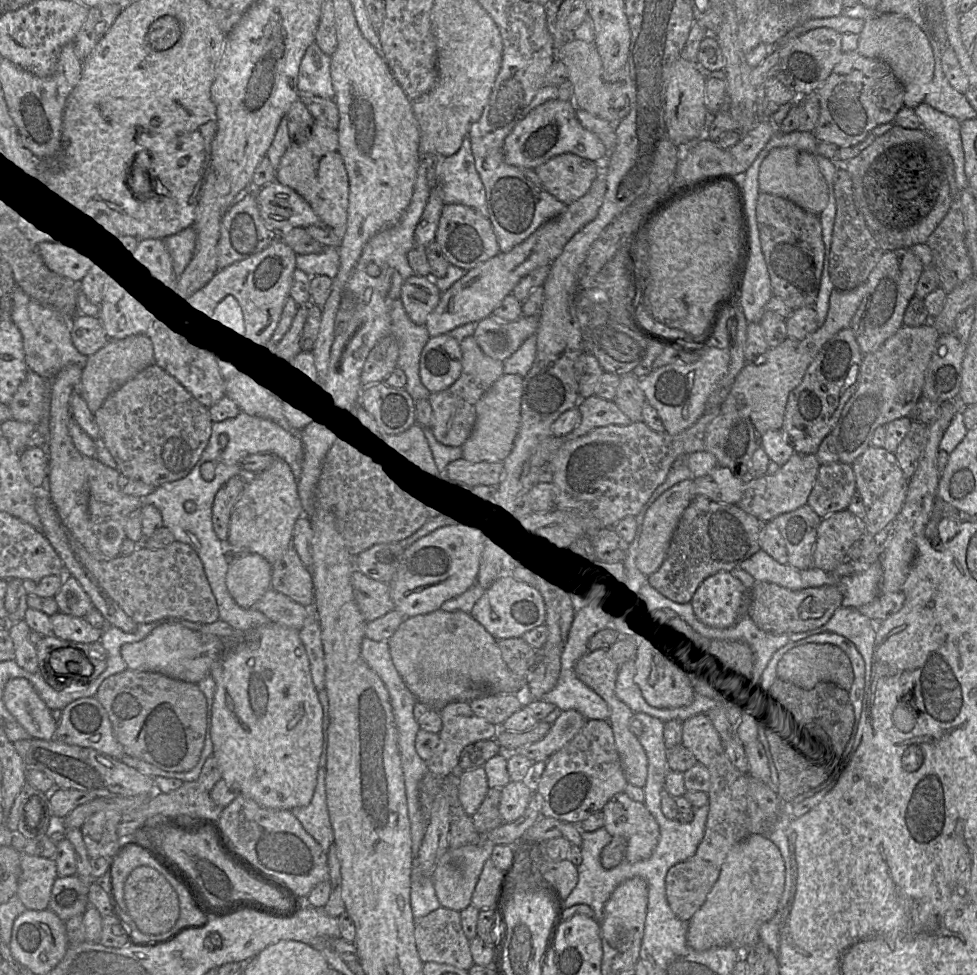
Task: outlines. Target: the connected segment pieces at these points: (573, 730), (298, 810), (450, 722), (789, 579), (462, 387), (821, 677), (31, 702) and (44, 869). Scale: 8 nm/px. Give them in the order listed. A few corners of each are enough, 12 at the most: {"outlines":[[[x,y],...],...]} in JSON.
{"outlines":[[[564,710],[540,740],[514,752],[547,761],[574,738],[587,719]],[[326,768],[307,806],[290,811],[328,853],[334,833],[327,807]],[[467,701],[439,712],[439,744],[427,766],[445,778],[458,771],[464,747],[495,739],[500,727]],[[759,550],[737,568],[755,581],[803,589],[800,571]],[[473,336],[460,341],[462,372],[431,393],[430,429],[461,447],[472,433],[476,404],[502,375],[503,361]],[[833,644],[785,653],[774,679],[810,690],[832,682],[850,690],[853,669]],[[24,678],[4,688],[7,710],[32,738],[51,740],[52,710]],[[20,854],[16,895],[27,910],[47,909],[54,859]]]}

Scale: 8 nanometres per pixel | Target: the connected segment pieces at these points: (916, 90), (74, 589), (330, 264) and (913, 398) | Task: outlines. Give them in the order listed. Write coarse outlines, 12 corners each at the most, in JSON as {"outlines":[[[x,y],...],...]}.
{"outlines":[[[911,19],[865,20],[856,51],[889,65],[905,107],[924,102],[935,60]],[[67,571],[53,598],[60,612],[84,617],[94,607]],[[336,247],[296,255],[296,269],[308,276],[334,279],[339,268]],[[903,325],[864,354],[830,433],[852,465],[910,416],[939,337]]]}

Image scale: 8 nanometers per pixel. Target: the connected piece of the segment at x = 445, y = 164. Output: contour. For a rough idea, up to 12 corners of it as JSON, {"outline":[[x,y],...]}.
{"outline":[[468,135],[438,163],[444,204],[488,217],[485,188]]}

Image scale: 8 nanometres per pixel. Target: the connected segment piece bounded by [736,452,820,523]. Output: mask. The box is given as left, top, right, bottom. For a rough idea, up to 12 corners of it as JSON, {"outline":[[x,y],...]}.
{"outline":[[794,453],[744,479],[736,504],[762,523],[807,504],[820,463]]}

